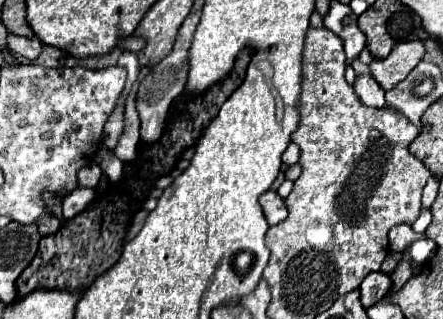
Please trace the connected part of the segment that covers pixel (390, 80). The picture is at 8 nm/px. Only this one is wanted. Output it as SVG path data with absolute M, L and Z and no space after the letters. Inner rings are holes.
M413 40L413 42L399 42L391 54L383 60L373 60L369 64L371 76L385 88L391 90L395 88L401 80L407 78L407 74L423 60L425 48L423 42Z

